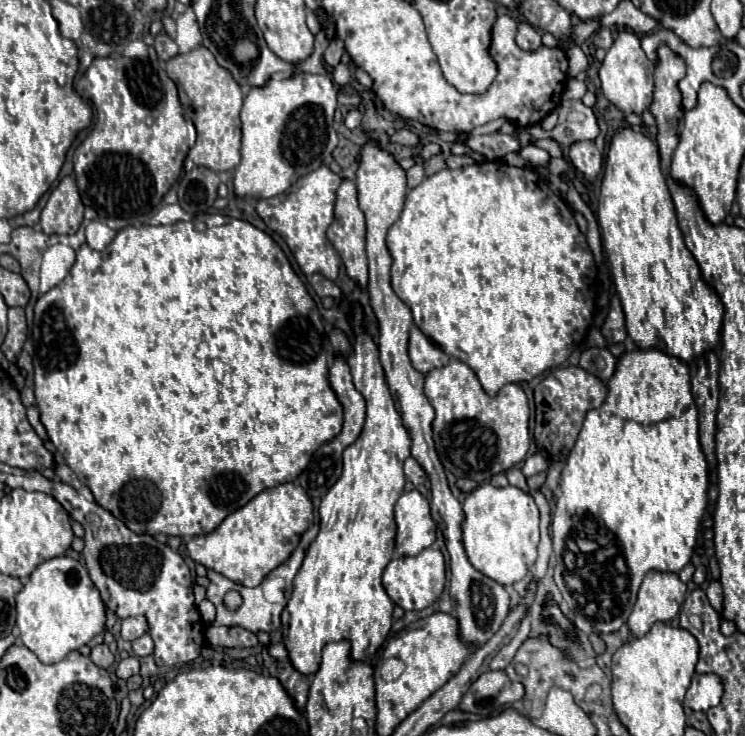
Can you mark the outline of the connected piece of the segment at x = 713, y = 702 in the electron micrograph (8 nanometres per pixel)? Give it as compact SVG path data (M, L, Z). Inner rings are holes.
M695 674L691 680L691 686L685 694L683 704L691 710L709 710L711 706L717 706L723 696L723 686L719 676L715 674Z

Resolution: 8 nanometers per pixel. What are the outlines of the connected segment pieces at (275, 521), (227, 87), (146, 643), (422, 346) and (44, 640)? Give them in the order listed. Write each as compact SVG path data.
M279 484L263 490L243 508L231 512L213 532L193 536L187 542L187 554L197 564L237 584L259 586L273 568L281 566L291 556L313 519L314 507L307 492L299 484Z
M197 46L189 54L177 54L167 62L167 76L177 84L179 100L187 120L197 128L197 142L189 150L189 158L197 166L211 168L215 172L227 172L239 166L241 160L241 120L239 110L243 106L243 92L233 80L231 72L217 64L215 56L203 46Z
M143 634L141 638L137 638L137 640L133 640L133 652L135 652L135 656L149 656L151 652L153 652L153 640L151 640L151 636L149 634Z
M411 326L409 334L411 334L409 336L409 358L415 370L419 370L421 374L427 374L433 368L441 368L449 364L449 356L435 342L431 342L423 332L419 332L417 326Z
M57 556L57 558L45 560L43 564L39 564L29 576L23 590L17 594L17 626L21 632L21 640L31 652L37 654L37 658L43 664L55 664L63 660L69 652L85 646L93 636L103 632L105 622L106 606L101 600L99 590L91 582L85 564L81 564L79 560L71 556Z

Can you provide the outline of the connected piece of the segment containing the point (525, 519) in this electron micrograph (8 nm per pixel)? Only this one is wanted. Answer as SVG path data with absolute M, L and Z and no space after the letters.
M483 484L463 500L463 514L463 546L473 568L501 586L509 586L525 578L537 560L539 508L535 500L517 486L495 488L491 484Z

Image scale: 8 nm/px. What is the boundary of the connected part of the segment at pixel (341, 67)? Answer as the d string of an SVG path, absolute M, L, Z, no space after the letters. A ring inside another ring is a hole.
M340 62L332 72L332 79L334 83L339 85L340 87L343 87L346 85L350 79L351 79L351 72L349 68L344 65L342 62Z

